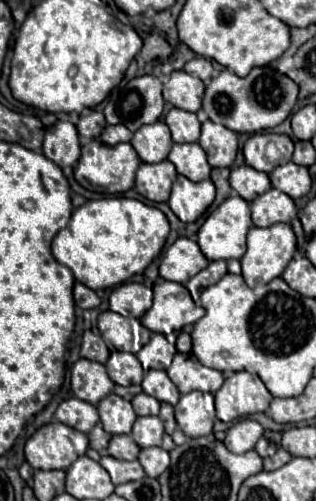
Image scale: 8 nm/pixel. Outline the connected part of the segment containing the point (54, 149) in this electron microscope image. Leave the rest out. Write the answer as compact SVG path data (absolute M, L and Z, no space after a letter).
M58 121L46 129L44 155L60 167L72 167L80 159L80 137L70 121Z

